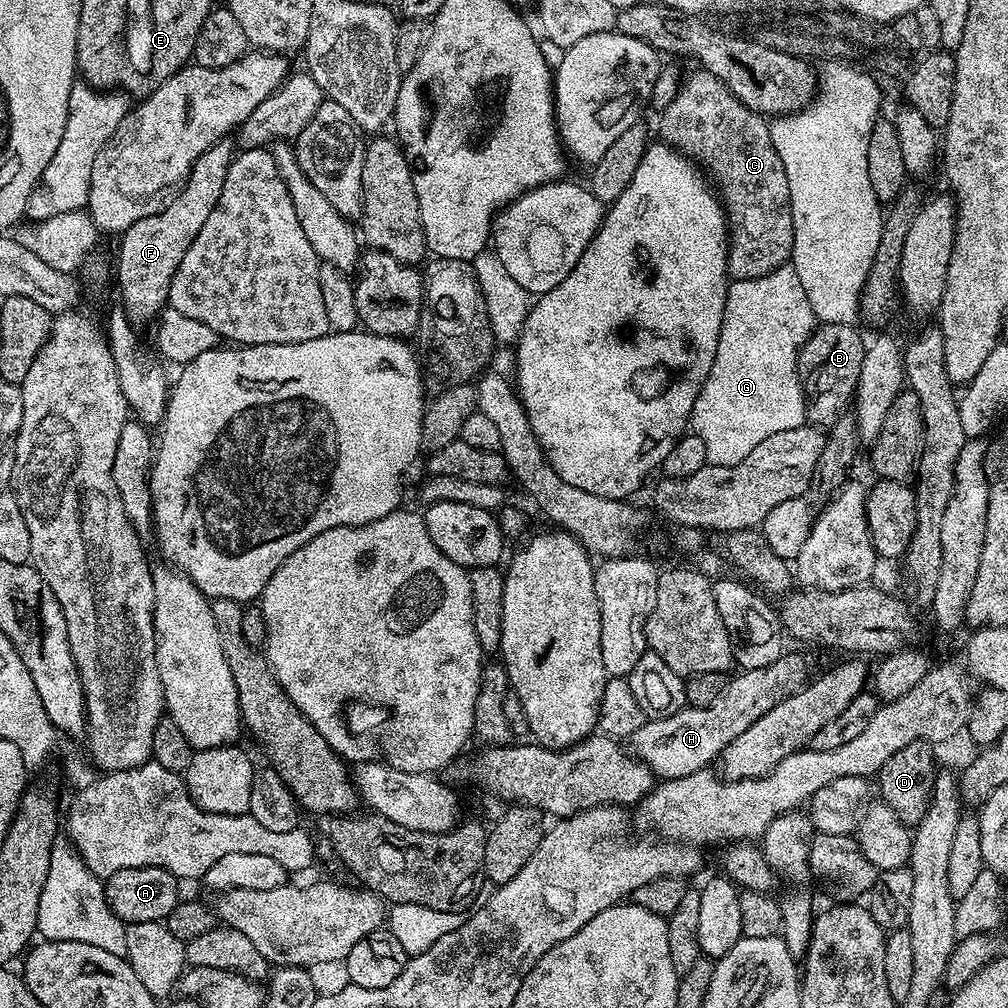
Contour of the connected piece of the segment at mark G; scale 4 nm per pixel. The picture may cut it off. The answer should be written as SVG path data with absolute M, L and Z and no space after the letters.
M791 263L762 278L732 280L724 299L722 330L718 334L718 350L714 354L714 366L694 402L690 421L691 431L706 442L706 458L714 466L738 466L770 434L778 430L794 430L806 424L804 387L800 385L798 358L800 346L816 331L818 321L802 290L802 282Z

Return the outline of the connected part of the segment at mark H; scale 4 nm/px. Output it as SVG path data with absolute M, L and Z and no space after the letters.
M791 650L785 651L765 668L737 671L710 706L685 706L670 718L645 719L643 726L634 730L630 737L631 751L636 759L644 761L653 777L660 780L686 778L686 774L705 771L711 765L708 763L711 760L713 763L724 748L730 746L742 730L746 730L746 726L762 718L762 714L766 714L766 710L774 707L779 700L799 692L809 679L807 676L803 658Z

